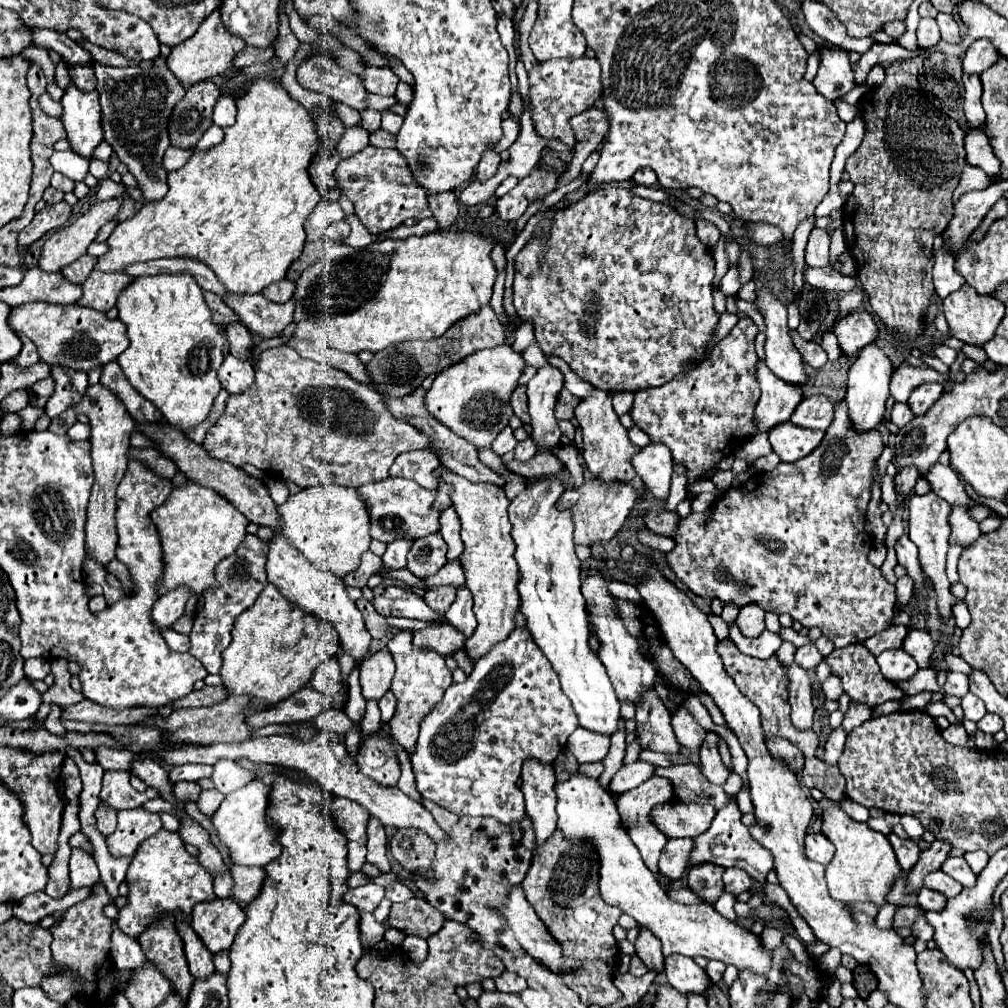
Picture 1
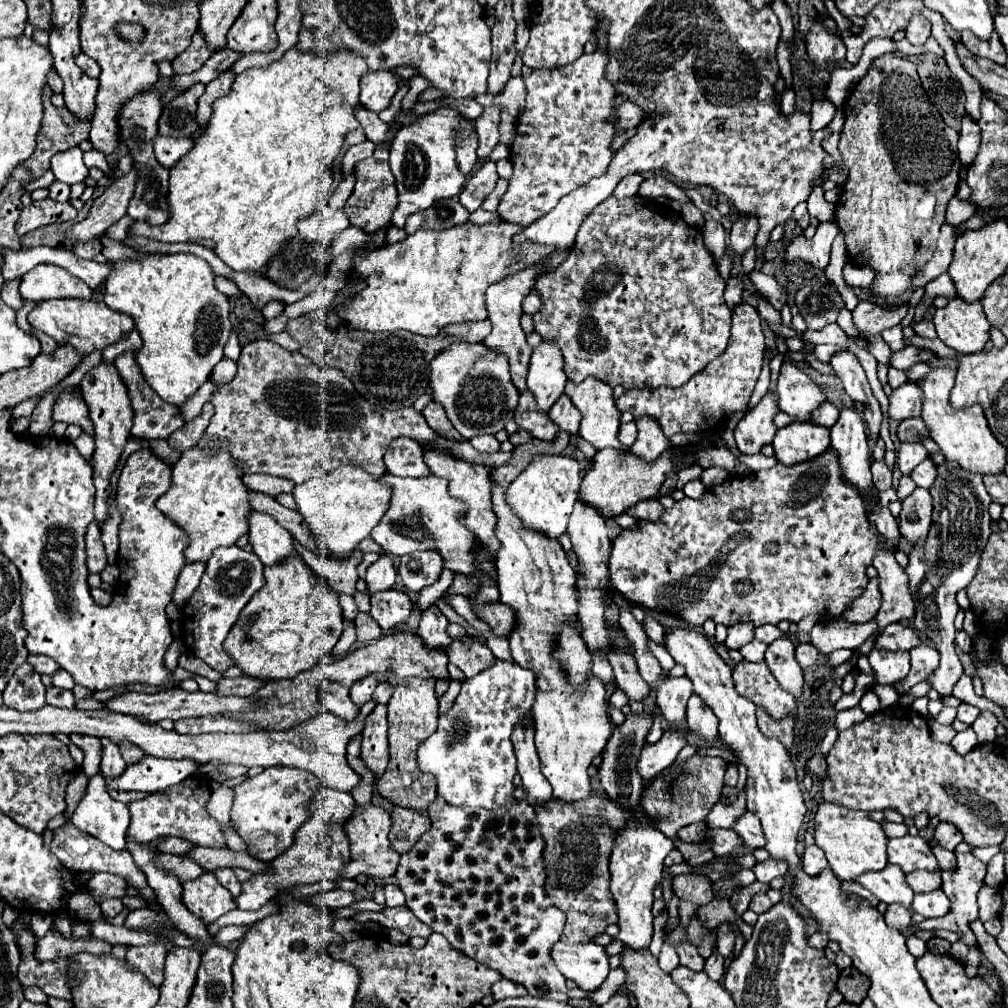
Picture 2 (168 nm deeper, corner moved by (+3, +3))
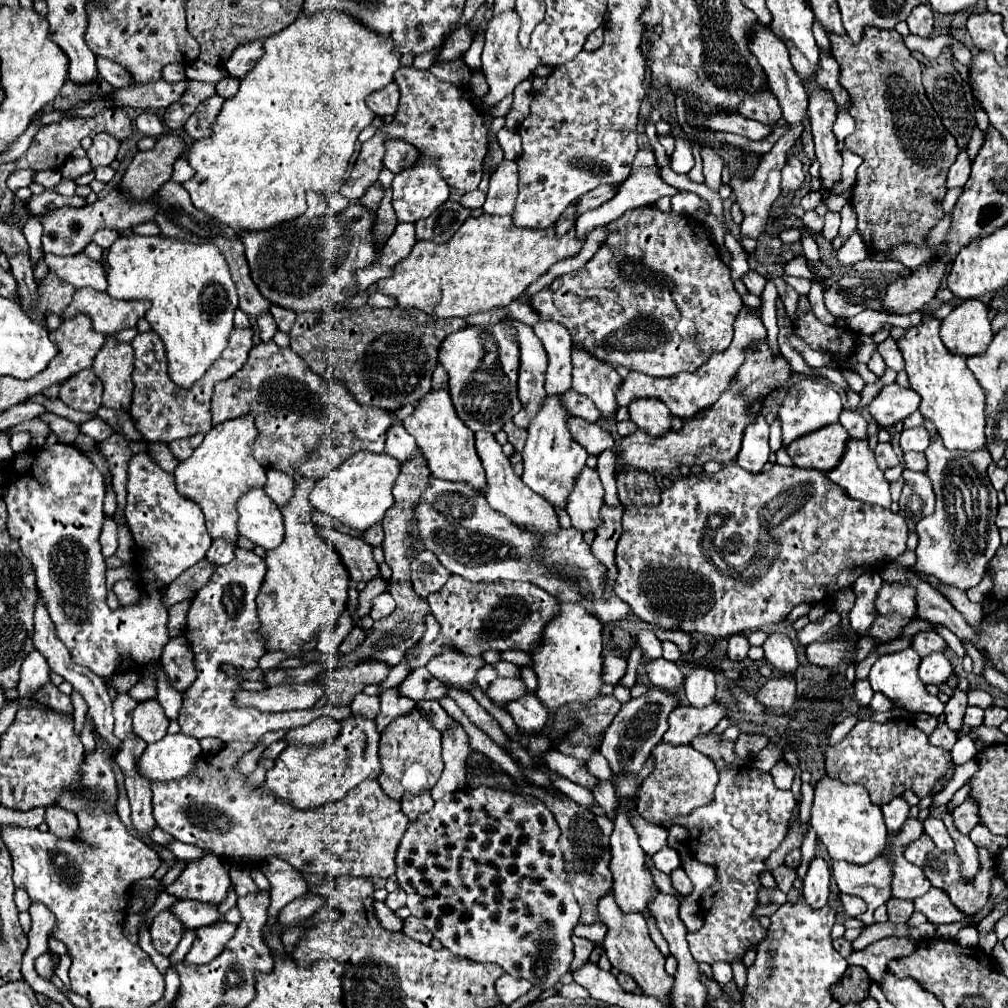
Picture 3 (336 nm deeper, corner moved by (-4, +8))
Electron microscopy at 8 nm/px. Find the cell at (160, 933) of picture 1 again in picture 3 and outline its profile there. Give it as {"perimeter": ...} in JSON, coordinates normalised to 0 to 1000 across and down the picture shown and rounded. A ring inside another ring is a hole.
{"perimeter":[[[57,799],[45,803],[45,816],[47,816],[49,824],[57,830],[74,830],[78,826],[76,809],[70,805],[64,805]]]}

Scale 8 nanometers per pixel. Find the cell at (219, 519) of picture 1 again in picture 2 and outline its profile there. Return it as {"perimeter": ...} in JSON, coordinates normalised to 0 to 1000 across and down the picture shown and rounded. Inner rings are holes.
{"perimeter":[[[208,444],[185,446],[171,464],[171,482],[155,498],[155,504],[167,512],[177,524],[185,526],[188,536],[183,554],[185,560],[206,556],[218,542],[230,542],[246,528],[246,512],[250,508],[240,470],[234,466],[226,448],[212,450]]]}

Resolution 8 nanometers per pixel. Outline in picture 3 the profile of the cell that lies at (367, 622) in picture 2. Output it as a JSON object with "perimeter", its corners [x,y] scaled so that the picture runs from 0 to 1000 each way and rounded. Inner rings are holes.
{"perimeter":[[[350,622],[348,628],[346,628],[346,632],[342,632],[342,636],[338,638],[336,648],[348,648],[354,640],[360,638],[360,634],[362,634],[362,626],[358,622]]]}

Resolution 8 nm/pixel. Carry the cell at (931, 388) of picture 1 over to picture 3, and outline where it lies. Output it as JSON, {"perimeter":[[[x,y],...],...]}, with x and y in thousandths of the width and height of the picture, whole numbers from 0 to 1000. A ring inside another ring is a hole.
{"perimeter":[[[890,380],[876,384],[876,388],[862,400],[862,410],[870,418],[872,426],[878,426],[900,412],[910,408],[914,396],[906,386],[896,386]]]}

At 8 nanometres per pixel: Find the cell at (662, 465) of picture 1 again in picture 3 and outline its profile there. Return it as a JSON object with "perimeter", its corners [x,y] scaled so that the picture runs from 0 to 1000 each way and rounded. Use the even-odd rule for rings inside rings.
{"perimeter":[[[632,396],[622,402],[626,418],[640,430],[654,434],[666,426],[666,408],[654,396]]]}

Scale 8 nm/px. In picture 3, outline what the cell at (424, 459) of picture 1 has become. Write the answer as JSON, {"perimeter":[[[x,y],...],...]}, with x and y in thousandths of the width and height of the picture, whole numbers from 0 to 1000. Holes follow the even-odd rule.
{"perimeter":[[[392,420],[390,424],[386,424],[386,428],[382,430],[382,449],[386,449],[388,453],[392,453],[394,457],[404,457],[410,451],[416,451],[416,443],[412,439],[412,436],[402,428],[402,424],[398,420]]]}

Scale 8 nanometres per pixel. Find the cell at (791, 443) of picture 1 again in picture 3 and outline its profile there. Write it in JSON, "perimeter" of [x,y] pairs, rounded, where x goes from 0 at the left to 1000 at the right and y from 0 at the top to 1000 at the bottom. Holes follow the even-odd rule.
{"perimeter":[[[826,420],[814,428],[791,436],[783,441],[781,449],[791,463],[820,469],[824,463],[830,463],[830,457],[834,457],[840,438],[840,428],[832,420]]]}

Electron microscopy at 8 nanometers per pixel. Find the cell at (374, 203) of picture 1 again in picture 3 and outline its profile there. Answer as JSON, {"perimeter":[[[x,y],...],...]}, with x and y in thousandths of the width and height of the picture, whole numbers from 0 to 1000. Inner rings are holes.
{"perimeter":[[[374,182],[374,184],[370,184],[370,186],[356,197],[356,201],[360,201],[362,205],[366,205],[366,207],[372,211],[374,205],[376,205],[376,201],[378,201],[378,197],[380,197],[380,188],[378,188],[378,184]]]}

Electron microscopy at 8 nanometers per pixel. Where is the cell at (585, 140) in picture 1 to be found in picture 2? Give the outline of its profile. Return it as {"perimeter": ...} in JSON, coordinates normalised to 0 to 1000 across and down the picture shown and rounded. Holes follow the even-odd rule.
{"perimeter":[[[617,101],[613,105],[613,115],[609,119],[611,131],[621,131],[625,127],[631,127],[637,121],[637,107],[633,107],[627,101]]]}

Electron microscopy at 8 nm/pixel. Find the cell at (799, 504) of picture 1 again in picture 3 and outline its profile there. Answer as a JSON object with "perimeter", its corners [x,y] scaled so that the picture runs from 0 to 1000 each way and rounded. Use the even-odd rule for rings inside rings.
{"perimeter":[[[731,459],[717,461],[715,467],[701,471],[682,471],[672,473],[666,483],[660,483],[656,487],[656,497],[652,503],[620,503],[618,509],[618,531],[610,545],[610,559],[612,559],[612,574],[608,578],[608,586],[614,594],[618,594],[628,608],[654,624],[666,624],[666,626],[680,626],[680,628],[701,628],[707,632],[725,632],[737,626],[749,626],[753,622],[773,618],[777,616],[785,604],[793,598],[822,598],[828,594],[828,588],[842,582],[856,566],[864,563],[874,563],[876,559],[884,559],[888,553],[892,553],[900,545],[899,539],[902,525],[898,515],[892,509],[886,509],[884,505],[874,503],[862,503],[858,499],[850,499],[842,495],[834,483],[830,483],[826,477],[820,475],[818,469],[809,465],[793,465],[793,463],[777,463],[767,461],[765,467],[747,471],[739,465],[735,465]]]}

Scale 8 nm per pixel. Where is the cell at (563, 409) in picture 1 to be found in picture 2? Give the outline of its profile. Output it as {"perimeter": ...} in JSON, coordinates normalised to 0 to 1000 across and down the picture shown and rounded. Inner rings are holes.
{"perimeter":[[[562,391],[554,395],[554,399],[546,405],[544,413],[546,413],[546,417],[548,417],[552,423],[556,423],[558,427],[563,427],[565,431],[571,431],[571,429],[573,429],[575,415],[577,415],[575,409],[569,405],[567,397],[565,397]]]}

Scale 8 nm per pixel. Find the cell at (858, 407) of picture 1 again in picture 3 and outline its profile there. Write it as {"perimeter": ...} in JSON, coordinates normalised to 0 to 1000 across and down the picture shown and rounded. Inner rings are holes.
{"perimeter":[[[842,436],[834,459],[822,467],[820,473],[848,497],[874,501],[878,505],[884,501],[882,479],[876,473],[876,467],[870,463],[868,451],[860,438]]]}

